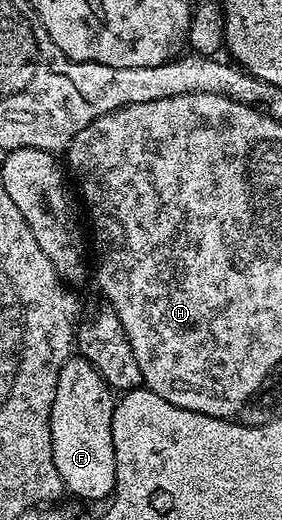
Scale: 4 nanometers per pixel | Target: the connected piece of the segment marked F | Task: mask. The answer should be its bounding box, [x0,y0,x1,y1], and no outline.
[51,354,117,500]

